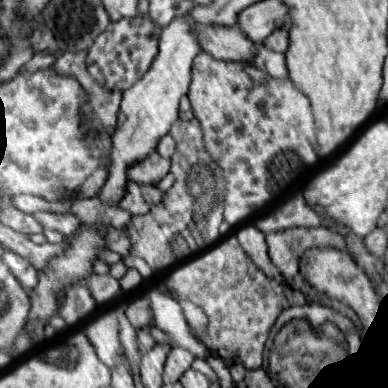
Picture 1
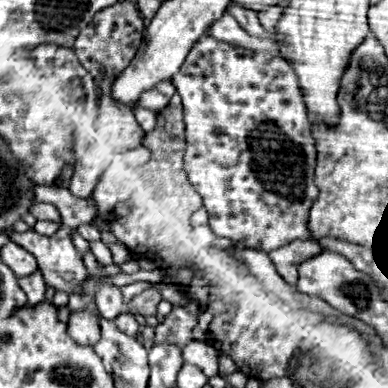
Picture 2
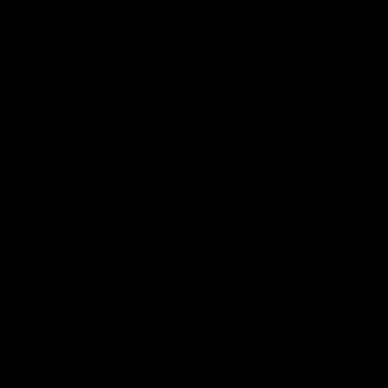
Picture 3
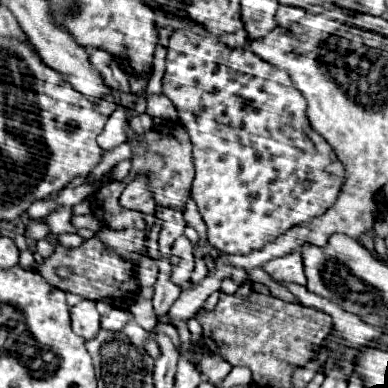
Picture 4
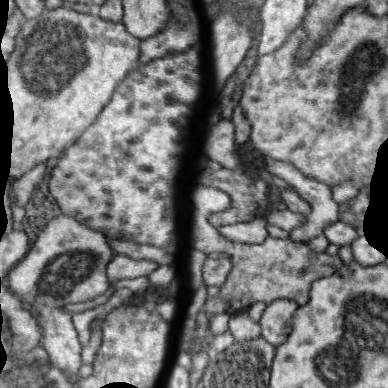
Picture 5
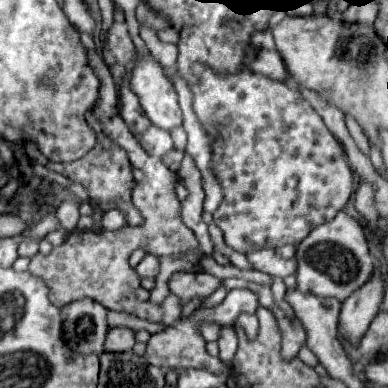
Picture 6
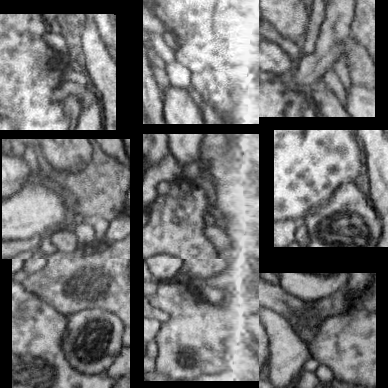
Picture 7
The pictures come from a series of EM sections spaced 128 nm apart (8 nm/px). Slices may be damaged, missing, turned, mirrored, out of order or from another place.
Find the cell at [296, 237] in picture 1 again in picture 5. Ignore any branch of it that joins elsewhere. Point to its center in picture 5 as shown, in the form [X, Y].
[121, 267]

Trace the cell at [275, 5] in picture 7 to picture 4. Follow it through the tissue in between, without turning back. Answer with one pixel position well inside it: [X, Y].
[361, 98]

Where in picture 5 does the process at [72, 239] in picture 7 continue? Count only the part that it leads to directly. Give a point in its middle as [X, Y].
[293, 201]

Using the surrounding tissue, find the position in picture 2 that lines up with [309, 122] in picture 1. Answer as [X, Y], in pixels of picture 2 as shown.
[291, 99]

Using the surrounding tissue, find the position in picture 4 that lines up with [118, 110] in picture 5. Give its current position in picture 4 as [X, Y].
[292, 110]

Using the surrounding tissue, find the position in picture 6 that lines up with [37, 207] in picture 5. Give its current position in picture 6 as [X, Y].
[362, 207]

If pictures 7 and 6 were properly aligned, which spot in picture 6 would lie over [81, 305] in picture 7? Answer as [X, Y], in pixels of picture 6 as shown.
[70, 298]

